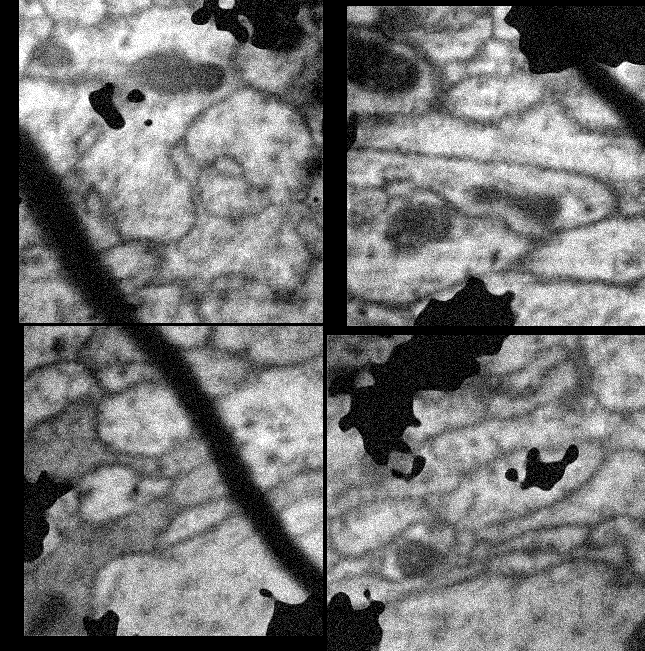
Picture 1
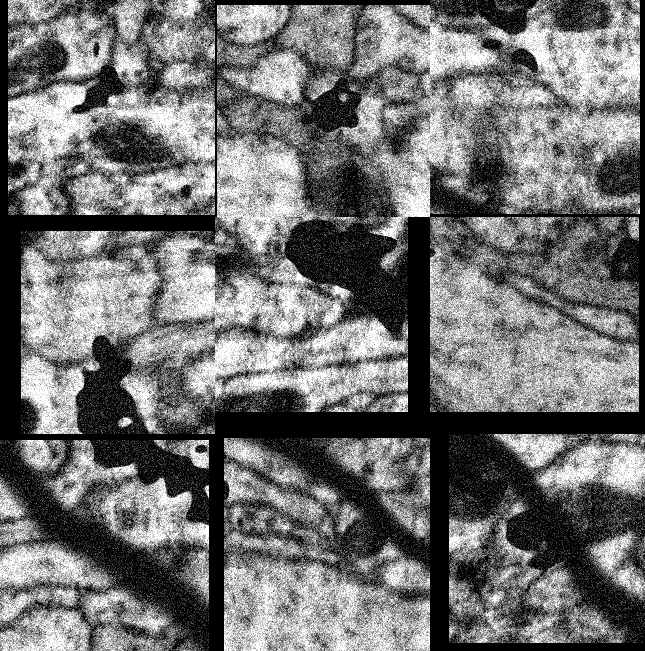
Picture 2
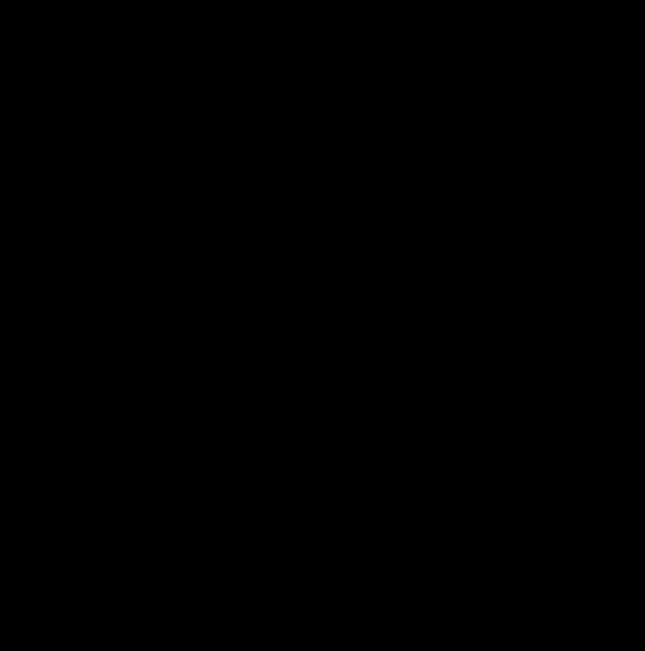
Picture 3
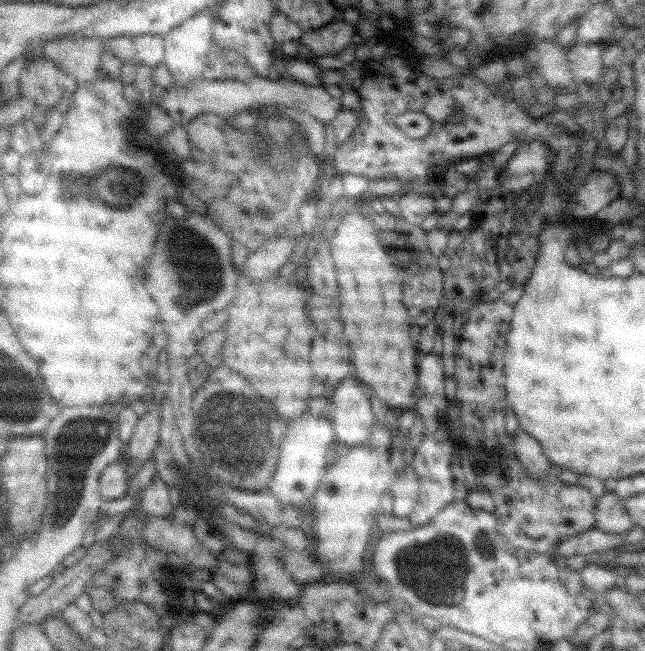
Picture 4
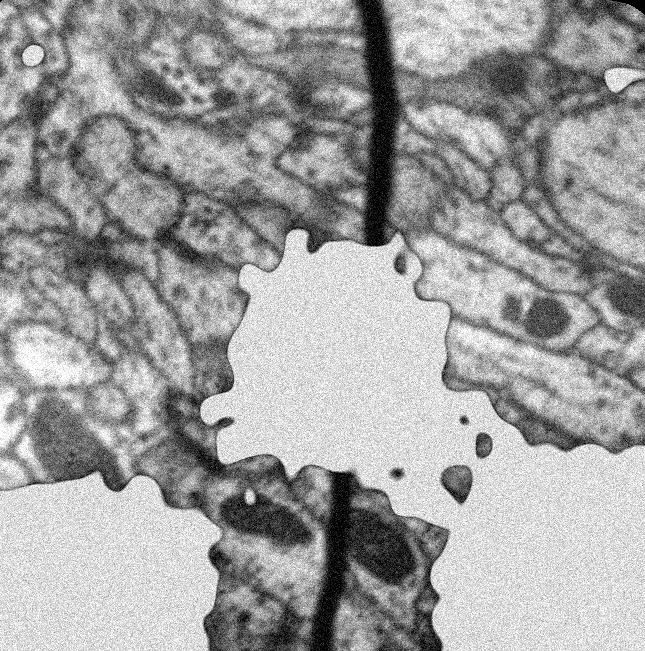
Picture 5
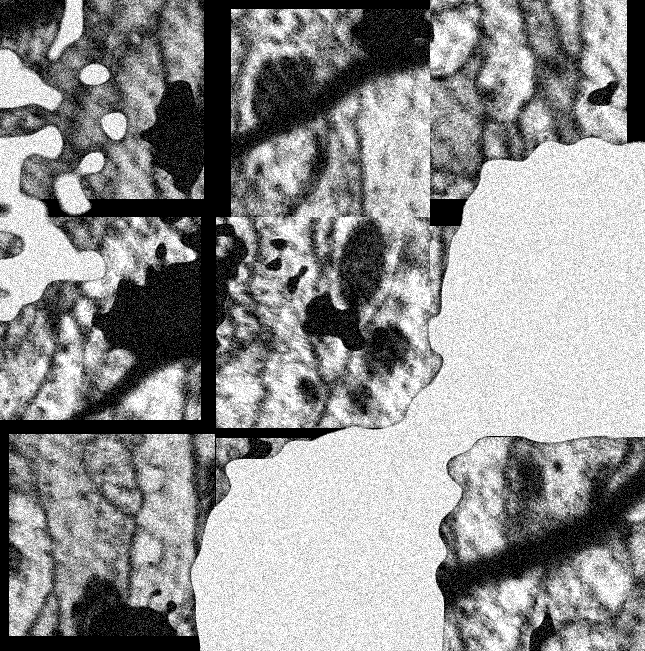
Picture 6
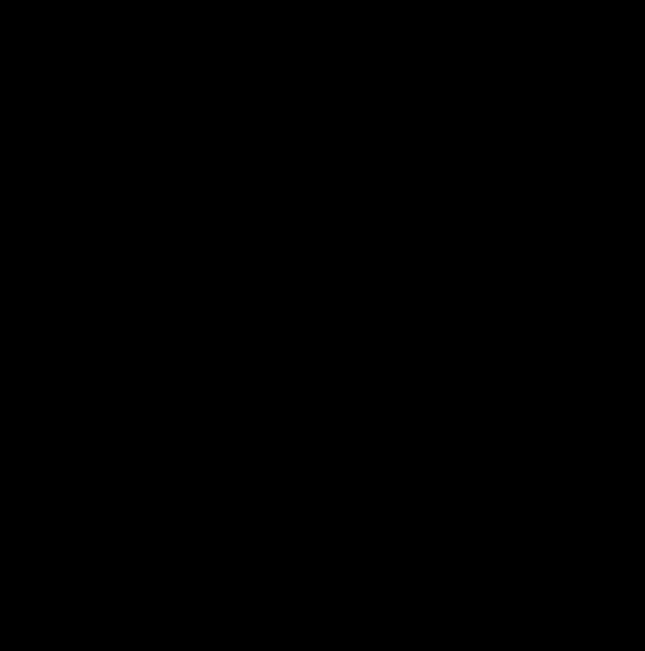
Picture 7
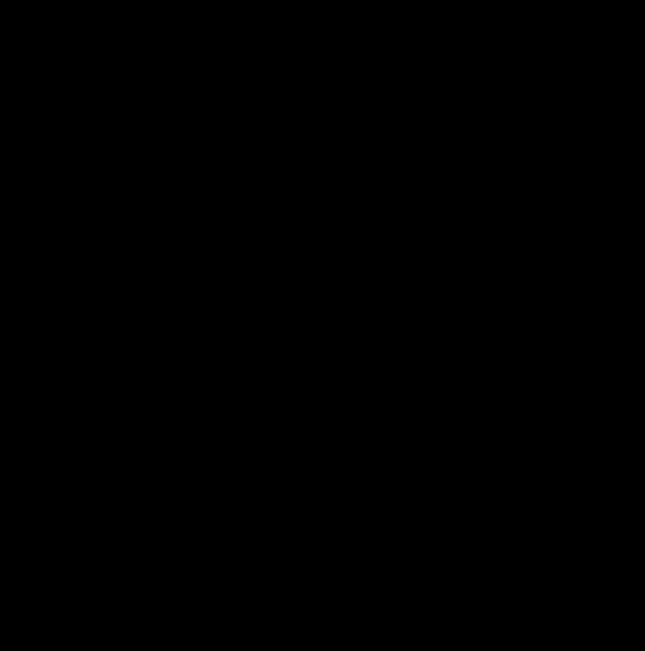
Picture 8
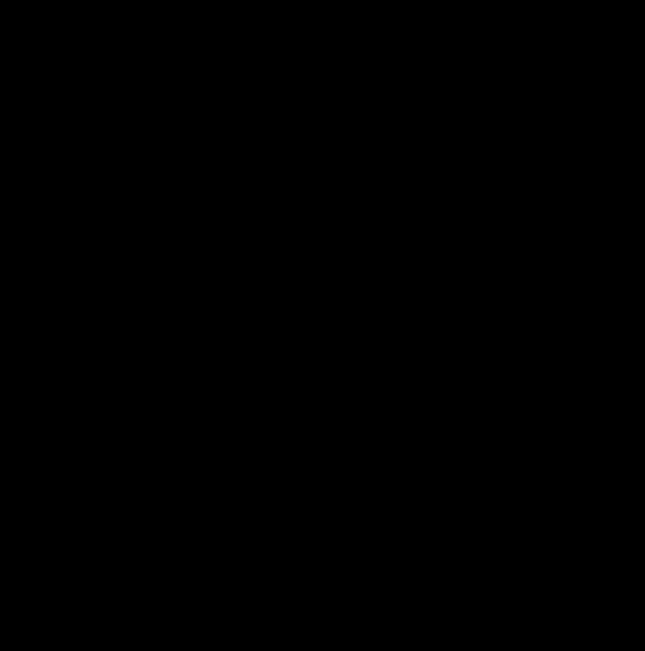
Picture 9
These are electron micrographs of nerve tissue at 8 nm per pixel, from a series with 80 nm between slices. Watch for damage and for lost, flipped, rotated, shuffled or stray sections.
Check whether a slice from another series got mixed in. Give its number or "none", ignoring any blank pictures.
4

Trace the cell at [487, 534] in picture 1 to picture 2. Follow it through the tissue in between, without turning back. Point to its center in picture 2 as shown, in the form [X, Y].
[383, 40]

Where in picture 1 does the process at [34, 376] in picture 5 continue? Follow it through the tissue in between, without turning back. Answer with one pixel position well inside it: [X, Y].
[268, 136]

